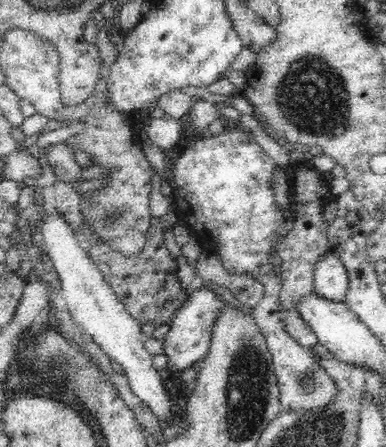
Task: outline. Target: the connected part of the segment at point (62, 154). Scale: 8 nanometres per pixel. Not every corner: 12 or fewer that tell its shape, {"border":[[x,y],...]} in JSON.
{"border":[[66,143],[50,147],[47,159],[67,183],[91,181]]}

